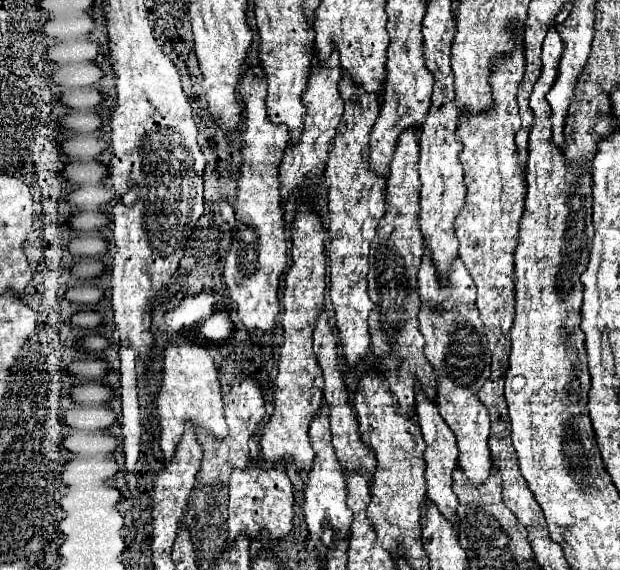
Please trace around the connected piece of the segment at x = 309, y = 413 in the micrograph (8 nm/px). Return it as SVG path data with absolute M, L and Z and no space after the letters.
M298 206L298 214L292 226L292 266L286 278L284 290L284 344L280 350L278 378L276 378L276 396L274 396L274 414L268 420L264 434L260 438L262 456L268 464L290 462L300 472L312 470L314 450L310 446L308 428L318 410L324 404L322 398L322 374L312 350L314 324L322 312L324 288L326 288L326 256L324 256L324 228L318 214L310 212L306 206Z

